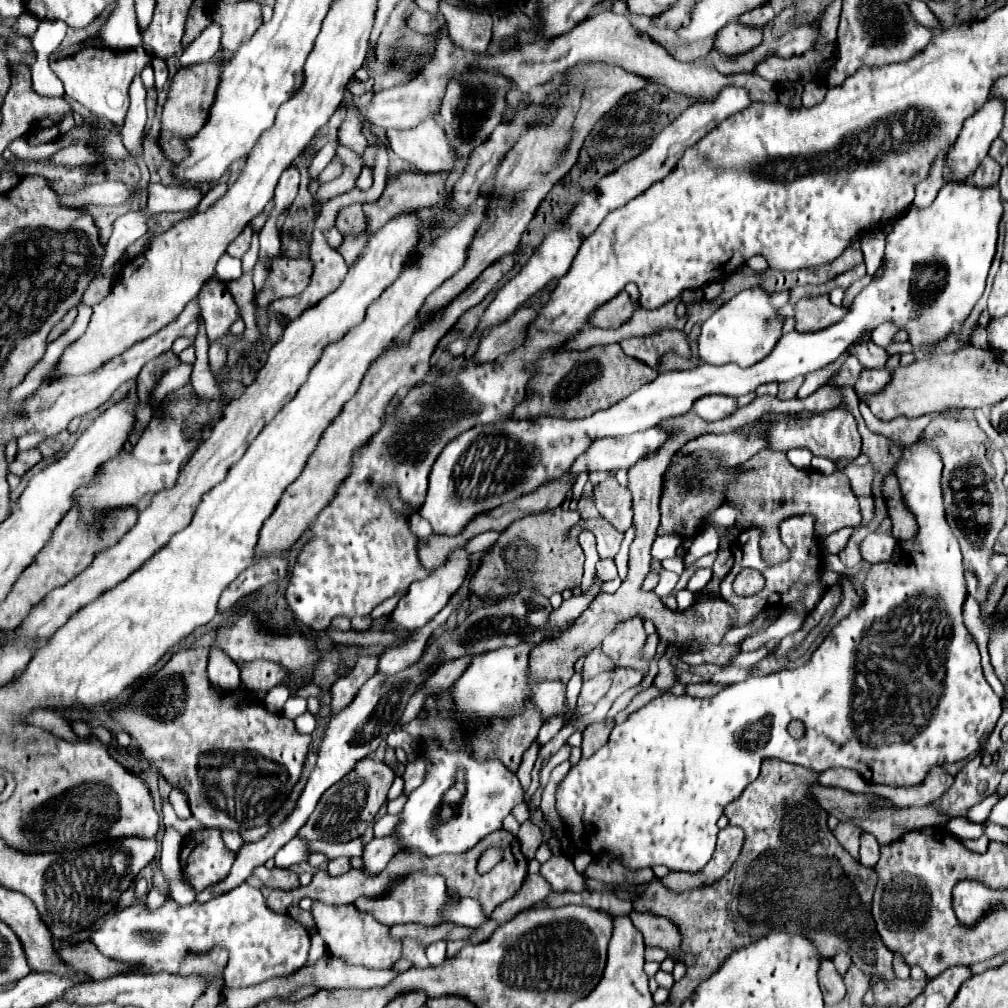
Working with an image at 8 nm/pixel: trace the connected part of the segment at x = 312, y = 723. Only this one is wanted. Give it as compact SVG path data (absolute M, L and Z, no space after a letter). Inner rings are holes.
M310 711L302 713L300 717L296 717L294 723L296 723L298 733L312 733L316 729L316 719L314 719L314 715Z

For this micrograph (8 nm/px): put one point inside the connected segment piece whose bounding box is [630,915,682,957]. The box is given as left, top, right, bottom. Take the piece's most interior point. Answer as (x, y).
(658, 931)

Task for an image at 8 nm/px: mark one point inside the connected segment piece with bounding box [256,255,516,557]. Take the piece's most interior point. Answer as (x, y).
(405, 365)

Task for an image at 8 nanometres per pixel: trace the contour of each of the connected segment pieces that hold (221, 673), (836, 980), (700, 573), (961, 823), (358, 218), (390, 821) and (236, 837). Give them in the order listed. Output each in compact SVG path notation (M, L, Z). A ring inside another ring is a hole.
M216 645L210 647L208 675L210 675L210 681L220 685L224 691L232 691L232 689L236 689L240 685L240 669L238 669L238 665L228 657L228 653L224 653Z
M822 959L820 961L818 983L820 983L820 989L824 993L824 1003L826 1005L834 1005L846 995L846 987L842 983L842 975L832 967L830 959Z
M696 569L696 573L692 575L690 583L688 583L688 589L692 593L698 593L700 589L704 589L704 585L708 585L712 579L712 569Z
M954 817L946 827L960 841L968 841L984 835L984 823L972 823L966 817Z
M352 203L344 209L340 209L340 213L336 217L336 227L340 233L348 233L348 235L362 233L366 227L366 219L360 209L360 203Z
M384 815L380 821L374 823L374 837L386 837L386 835L390 835L390 831L394 829L396 823L398 823L396 815Z
M223 830L222 838L224 839L224 843L226 843L226 846L234 852L236 852L244 844L241 835L237 831Z

